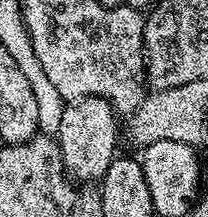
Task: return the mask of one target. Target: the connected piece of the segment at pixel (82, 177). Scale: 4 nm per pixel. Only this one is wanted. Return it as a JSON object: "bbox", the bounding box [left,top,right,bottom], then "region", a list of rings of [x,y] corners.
{"bbox":[55,97,117,183],"region":[[[84,97],[70,101],[63,111],[63,120],[55,140],[61,146],[65,171],[77,183],[97,183],[113,162],[117,149],[117,125],[113,106],[102,97]]]}

